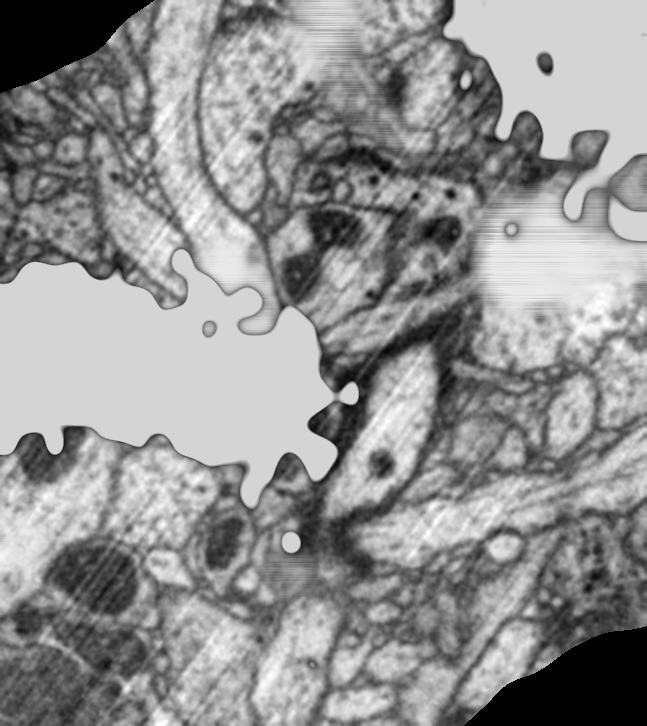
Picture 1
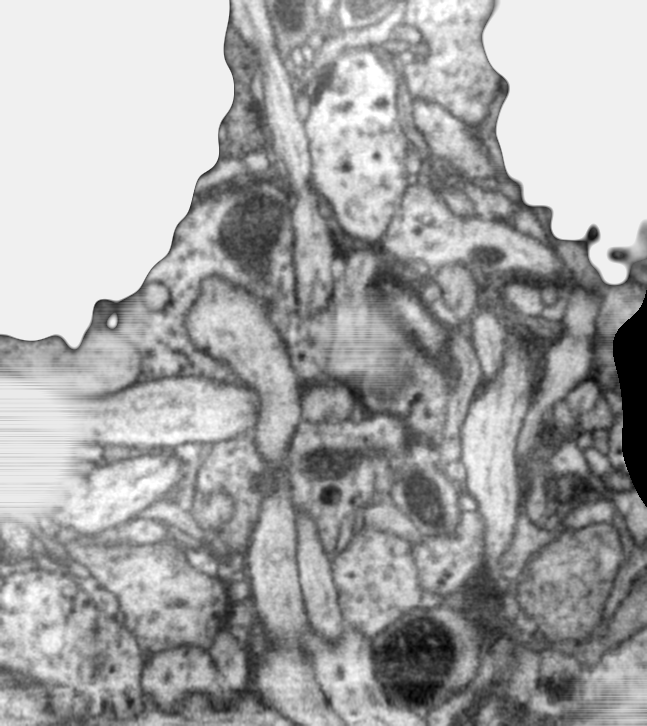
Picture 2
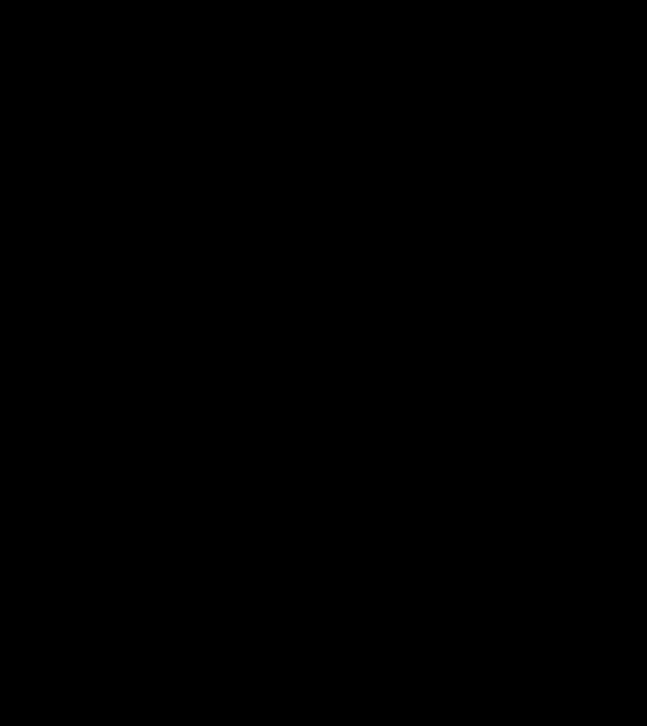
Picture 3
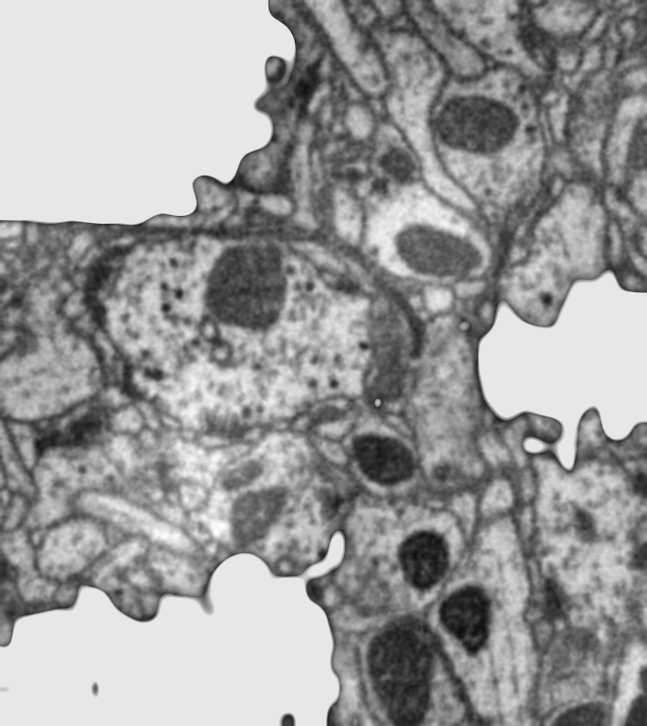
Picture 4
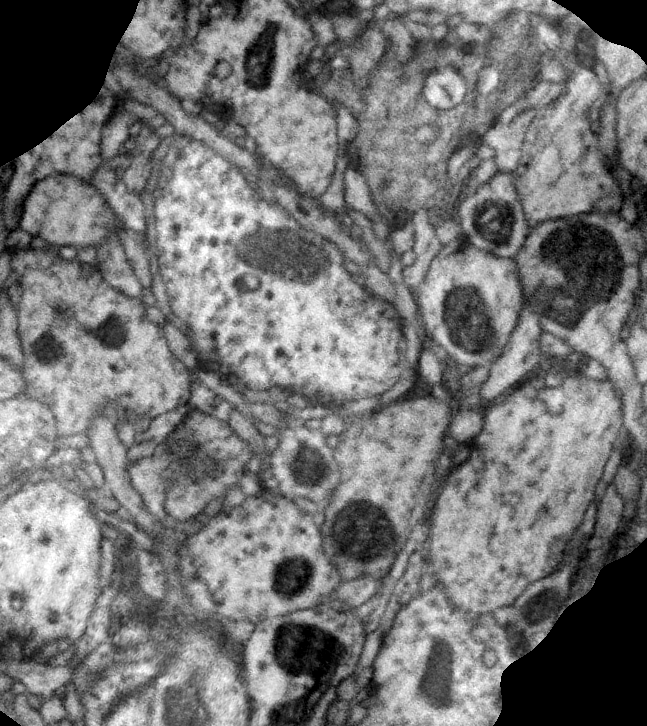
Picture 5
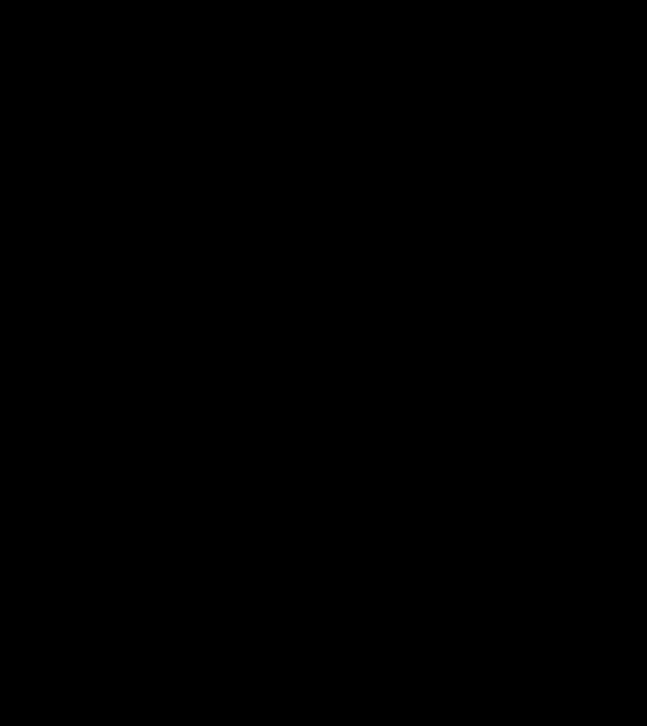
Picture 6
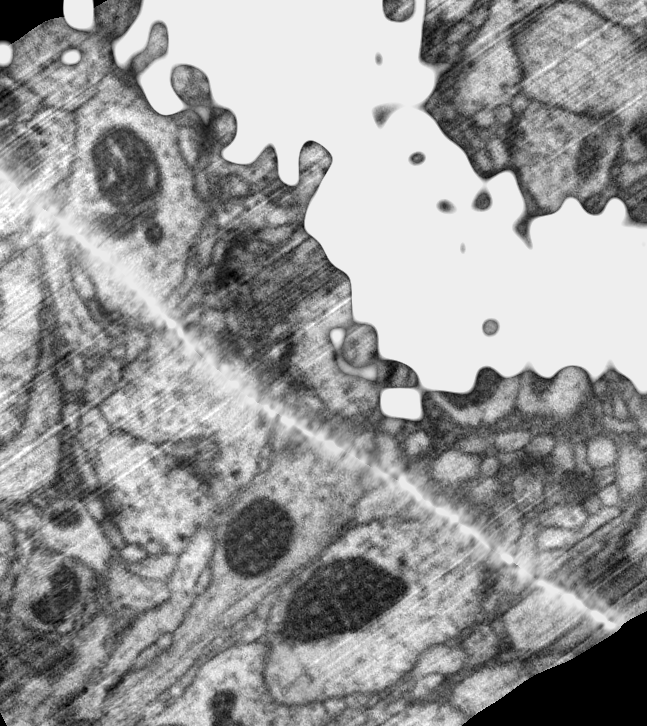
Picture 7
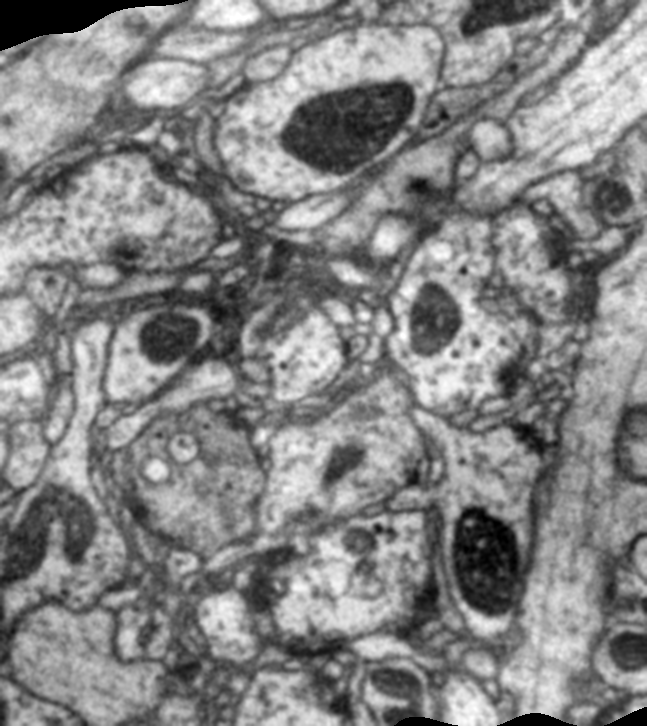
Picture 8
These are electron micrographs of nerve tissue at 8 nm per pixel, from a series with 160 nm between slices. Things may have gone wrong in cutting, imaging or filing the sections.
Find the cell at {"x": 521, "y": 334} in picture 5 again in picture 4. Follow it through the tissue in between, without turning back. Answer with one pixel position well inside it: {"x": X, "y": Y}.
{"x": 417, "y": 72}

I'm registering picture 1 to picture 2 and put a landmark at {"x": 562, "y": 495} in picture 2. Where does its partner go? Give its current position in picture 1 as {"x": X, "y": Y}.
{"x": 297, "y": 634}

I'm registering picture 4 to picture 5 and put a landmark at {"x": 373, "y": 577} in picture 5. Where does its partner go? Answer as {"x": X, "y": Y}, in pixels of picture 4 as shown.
{"x": 486, "y": 511}

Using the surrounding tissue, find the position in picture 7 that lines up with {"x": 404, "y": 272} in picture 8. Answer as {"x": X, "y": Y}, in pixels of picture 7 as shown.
{"x": 260, "y": 466}

